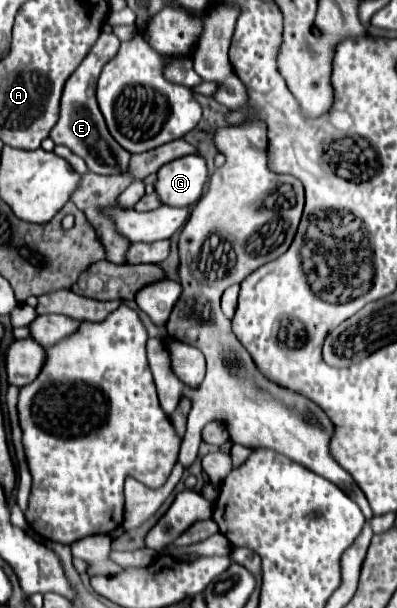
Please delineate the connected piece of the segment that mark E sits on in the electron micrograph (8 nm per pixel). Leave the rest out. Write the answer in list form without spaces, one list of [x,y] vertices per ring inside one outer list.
[[[108,33],[100,35],[100,39],[96,41],[88,57],[80,63],[80,67],[66,81],[64,91],[62,91],[62,101],[60,101],[60,119],[50,133],[56,145],[66,145],[72,153],[76,153],[78,157],[86,161],[92,173],[98,173],[98,175],[116,175],[118,171],[126,171],[128,161],[130,161],[130,153],[122,149],[114,141],[114,137],[108,133],[104,117],[96,103],[96,81],[100,77],[102,67],[118,53],[118,47],[120,47],[120,41],[116,35],[108,35]]]

